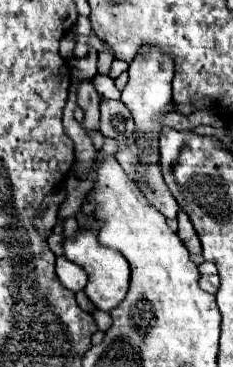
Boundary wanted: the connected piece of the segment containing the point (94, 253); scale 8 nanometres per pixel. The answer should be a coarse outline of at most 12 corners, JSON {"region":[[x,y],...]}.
{"region":[[97,221],[65,239],[89,275],[87,297],[111,311],[125,299],[129,265],[97,243]]}

